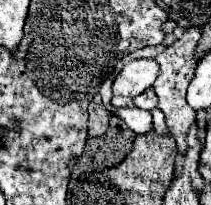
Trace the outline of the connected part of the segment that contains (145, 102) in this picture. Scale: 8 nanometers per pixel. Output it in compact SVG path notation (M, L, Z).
M149 88L141 96L133 98L133 104L135 104L135 108L141 108L141 110L153 110L157 106L157 94Z

